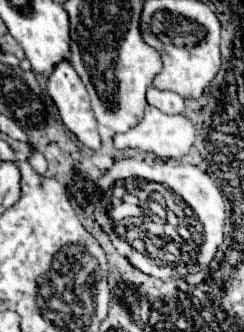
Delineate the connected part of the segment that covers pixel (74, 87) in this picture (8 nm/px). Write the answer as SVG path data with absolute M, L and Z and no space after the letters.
M59 61L53 73L49 73L47 93L53 99L65 127L75 133L85 147L99 149L101 141L87 89L83 89L83 81L79 81L79 75L69 61Z

